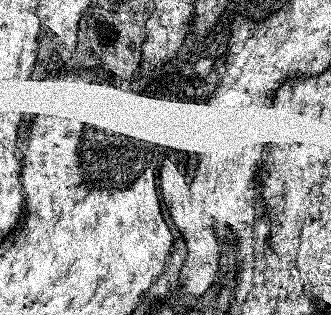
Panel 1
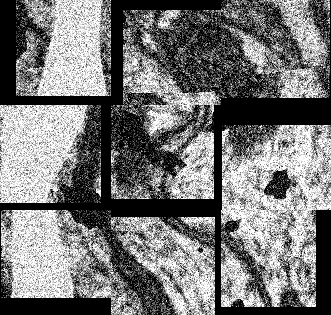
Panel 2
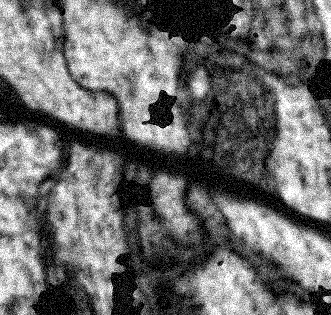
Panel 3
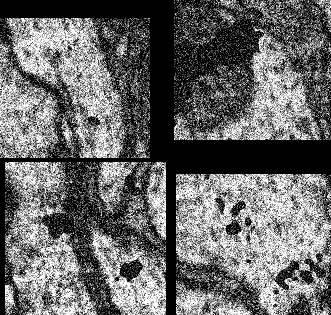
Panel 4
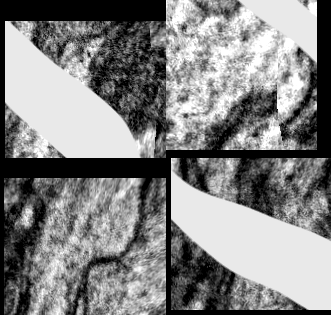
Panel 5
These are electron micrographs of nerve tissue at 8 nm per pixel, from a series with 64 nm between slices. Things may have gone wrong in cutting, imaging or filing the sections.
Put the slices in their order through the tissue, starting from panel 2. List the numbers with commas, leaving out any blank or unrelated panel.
2, 4, 5, 3, 1

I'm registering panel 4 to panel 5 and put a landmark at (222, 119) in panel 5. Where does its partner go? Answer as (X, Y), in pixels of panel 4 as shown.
(254, 304)

